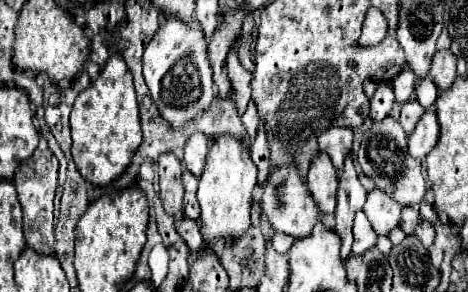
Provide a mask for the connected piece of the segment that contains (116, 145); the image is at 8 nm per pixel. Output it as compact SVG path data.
M110 56L96 82L80 92L70 114L70 126L74 164L80 176L92 186L108 186L130 166L142 142L142 130L132 74L122 56Z

